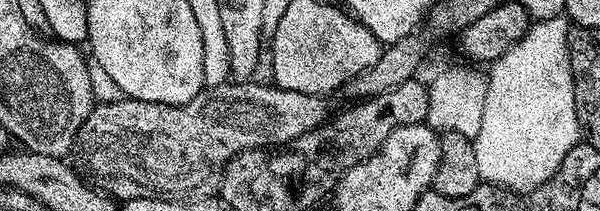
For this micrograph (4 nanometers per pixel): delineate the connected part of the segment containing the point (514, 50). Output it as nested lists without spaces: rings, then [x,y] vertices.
[[[565,16],[542,22],[534,21],[529,31],[488,67],[483,124],[479,124],[477,137],[472,139],[475,160],[479,164],[479,176],[486,183],[498,181],[498,170],[501,173],[500,185],[504,189],[510,192],[534,190],[536,186],[542,186],[547,179],[555,176],[559,164],[563,164],[563,156],[567,156],[567,152],[578,145],[582,132],[575,112],[573,73],[567,48],[570,29],[571,23]]]

